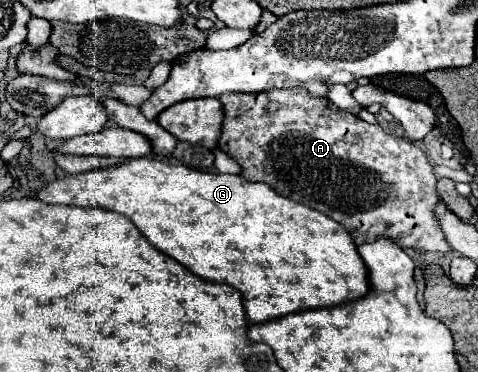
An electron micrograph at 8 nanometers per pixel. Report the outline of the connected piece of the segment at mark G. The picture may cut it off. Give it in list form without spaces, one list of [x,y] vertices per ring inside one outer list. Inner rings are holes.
[[[134,158],[122,166],[54,180],[38,192],[38,198],[46,204],[98,206],[128,216],[152,246],[178,260],[192,274],[210,282],[224,282],[240,290],[246,316],[252,324],[268,322],[300,310],[340,306],[344,302],[360,300],[370,292],[364,260],[342,224],[318,210],[290,198],[282,198],[268,184],[248,182],[240,174],[210,174],[184,164],[170,164],[160,158]]]

